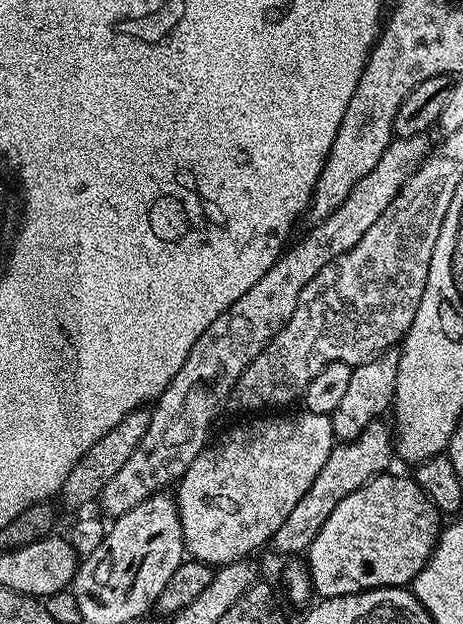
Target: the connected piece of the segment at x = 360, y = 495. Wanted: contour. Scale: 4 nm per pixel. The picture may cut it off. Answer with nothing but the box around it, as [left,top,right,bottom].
[308,473,442,598]

